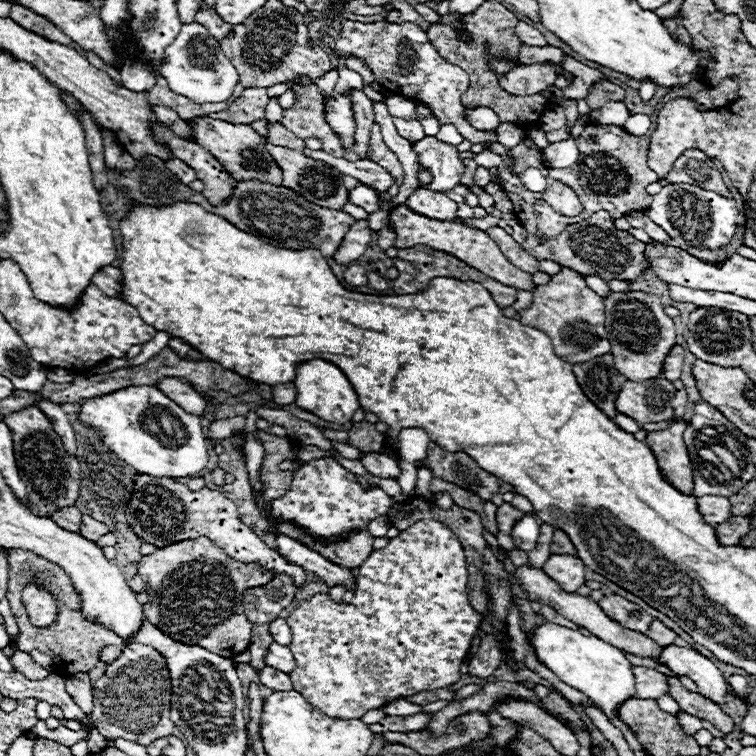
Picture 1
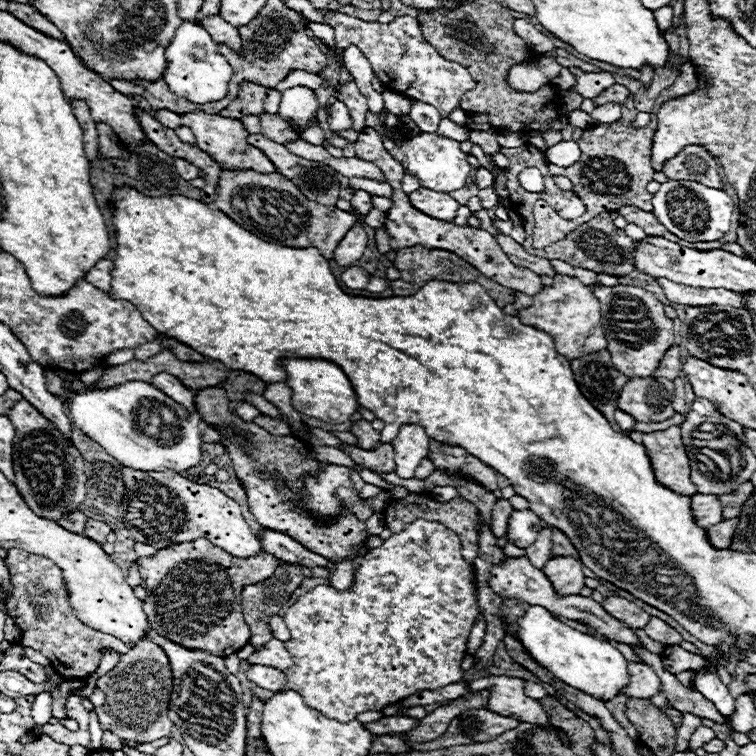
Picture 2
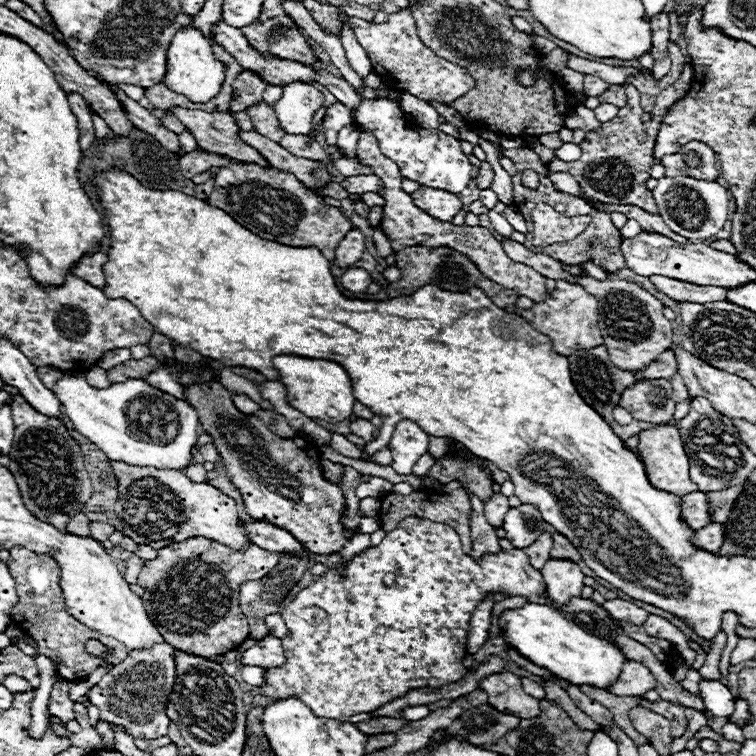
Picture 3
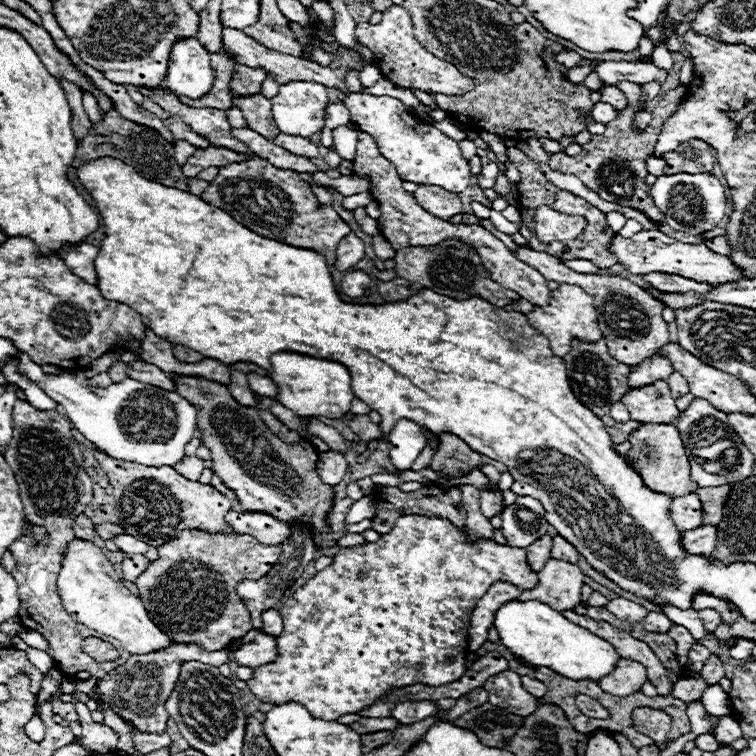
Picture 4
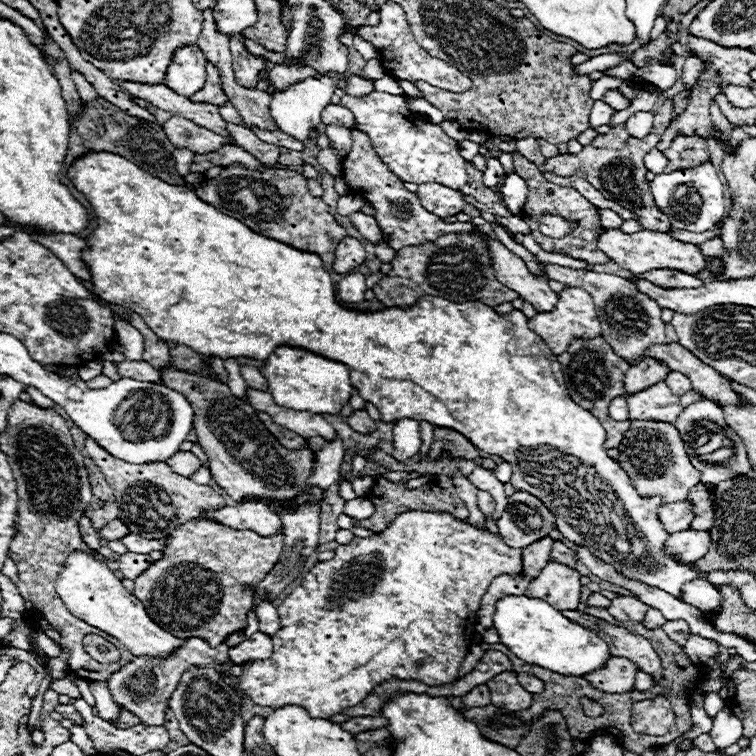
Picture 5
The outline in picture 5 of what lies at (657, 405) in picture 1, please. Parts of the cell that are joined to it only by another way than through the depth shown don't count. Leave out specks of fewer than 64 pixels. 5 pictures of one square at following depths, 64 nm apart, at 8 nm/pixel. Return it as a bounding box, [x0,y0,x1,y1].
[626,382,684,422]

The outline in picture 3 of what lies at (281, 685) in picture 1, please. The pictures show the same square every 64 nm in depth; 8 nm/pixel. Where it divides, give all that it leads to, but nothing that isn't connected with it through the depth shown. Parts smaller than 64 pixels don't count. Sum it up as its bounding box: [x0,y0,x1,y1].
[240,666,266,686]

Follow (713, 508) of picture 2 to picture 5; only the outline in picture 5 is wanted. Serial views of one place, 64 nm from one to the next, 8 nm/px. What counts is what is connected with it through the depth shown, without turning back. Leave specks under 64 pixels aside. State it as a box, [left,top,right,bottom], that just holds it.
[656,502,694,532]

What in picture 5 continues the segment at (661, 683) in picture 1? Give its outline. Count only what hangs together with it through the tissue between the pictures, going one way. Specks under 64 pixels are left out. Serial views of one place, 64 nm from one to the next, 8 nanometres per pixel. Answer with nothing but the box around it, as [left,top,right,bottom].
[582,658,638,692]

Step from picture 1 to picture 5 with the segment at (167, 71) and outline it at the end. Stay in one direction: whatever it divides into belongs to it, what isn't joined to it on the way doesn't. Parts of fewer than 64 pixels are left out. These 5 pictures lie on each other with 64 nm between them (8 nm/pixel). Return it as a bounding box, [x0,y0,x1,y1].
[164,44,208,98]

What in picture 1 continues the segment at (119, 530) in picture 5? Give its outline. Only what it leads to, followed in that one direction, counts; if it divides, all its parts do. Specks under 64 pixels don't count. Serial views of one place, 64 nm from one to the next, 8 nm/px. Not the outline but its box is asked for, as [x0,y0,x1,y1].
[80,516,110,542]

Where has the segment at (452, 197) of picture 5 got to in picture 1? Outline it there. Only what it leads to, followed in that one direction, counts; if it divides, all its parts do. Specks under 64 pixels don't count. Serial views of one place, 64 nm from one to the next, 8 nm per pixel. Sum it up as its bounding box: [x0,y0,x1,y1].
[406,188,458,220]

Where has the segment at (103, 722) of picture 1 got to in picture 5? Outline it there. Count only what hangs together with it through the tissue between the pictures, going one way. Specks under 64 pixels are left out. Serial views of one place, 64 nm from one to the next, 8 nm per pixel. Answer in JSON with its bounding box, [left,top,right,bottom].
[108,638,228,726]

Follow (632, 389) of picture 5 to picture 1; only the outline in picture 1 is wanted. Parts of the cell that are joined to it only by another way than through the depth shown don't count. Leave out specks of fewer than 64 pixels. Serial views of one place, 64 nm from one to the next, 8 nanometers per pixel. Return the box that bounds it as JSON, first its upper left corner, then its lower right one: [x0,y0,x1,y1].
[662,344,684,382]

